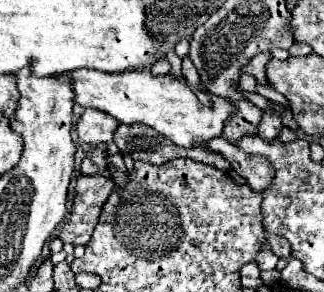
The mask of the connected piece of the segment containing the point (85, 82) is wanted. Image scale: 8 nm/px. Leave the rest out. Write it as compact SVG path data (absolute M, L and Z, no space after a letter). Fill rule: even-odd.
M80 68L70 72L76 104L84 108L98 108L110 116L114 116L122 124L142 122L150 128L154 128L158 134L166 136L178 146L184 148L196 148L206 146L212 138L222 136L224 122L236 112L236 106L222 96L214 96L206 88L200 88L210 98L210 106L202 104L198 96L192 92L192 88L186 84L184 76L154 76L150 70L130 70L120 74L106 74L100 70Z

